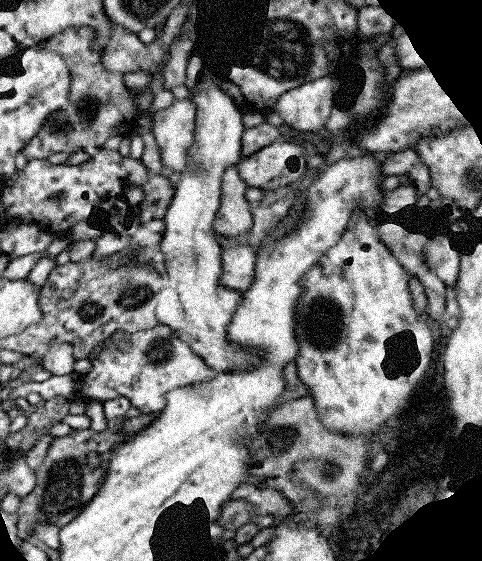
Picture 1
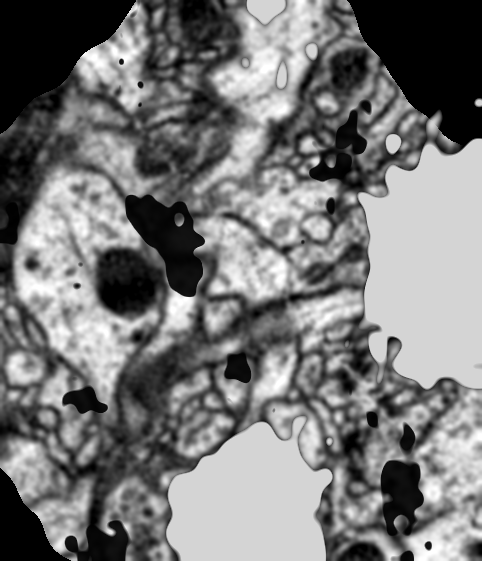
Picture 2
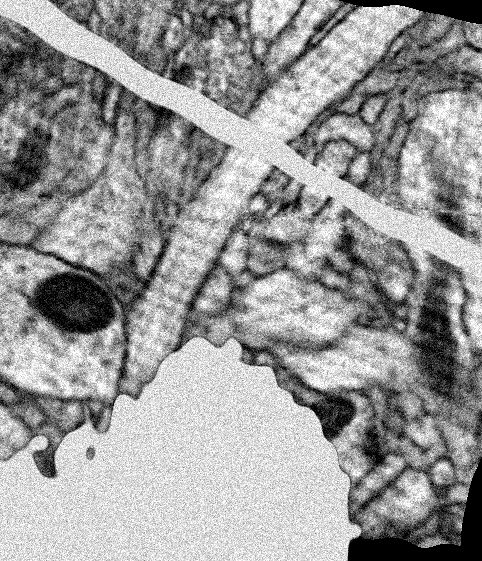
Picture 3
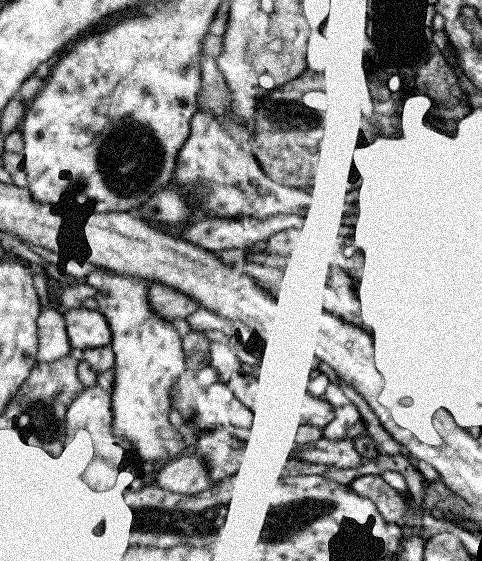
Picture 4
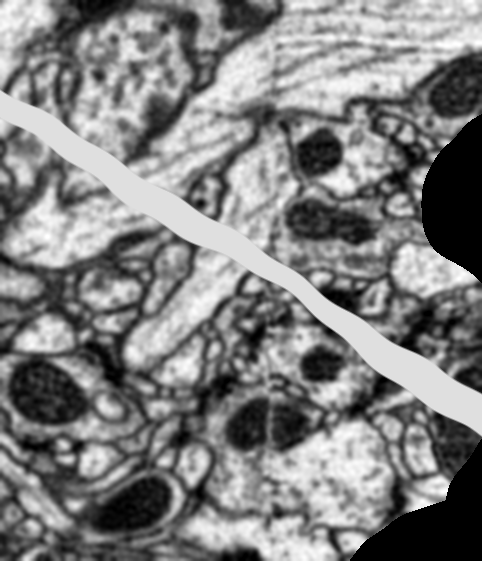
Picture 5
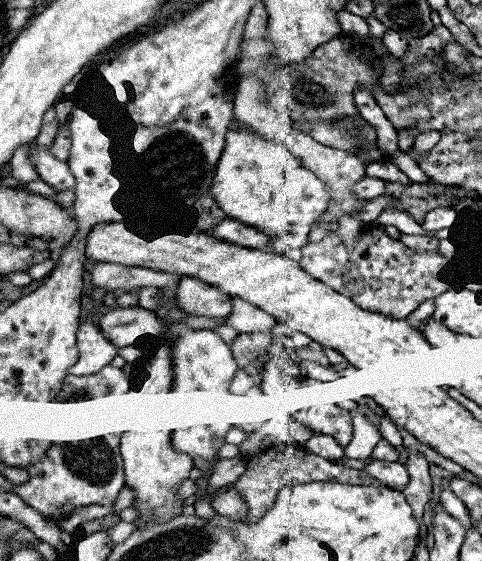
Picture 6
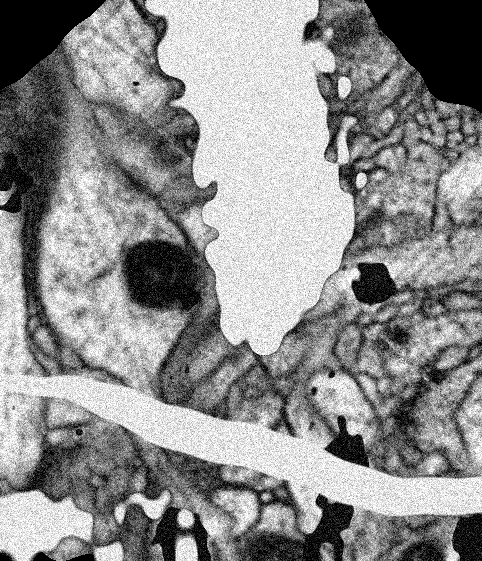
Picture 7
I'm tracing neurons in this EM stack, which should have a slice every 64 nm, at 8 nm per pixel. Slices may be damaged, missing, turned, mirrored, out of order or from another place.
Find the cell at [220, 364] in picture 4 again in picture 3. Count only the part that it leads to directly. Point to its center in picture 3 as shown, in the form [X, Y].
[288, 224]

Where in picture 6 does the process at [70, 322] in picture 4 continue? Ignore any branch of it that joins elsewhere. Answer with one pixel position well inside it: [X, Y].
[125, 328]

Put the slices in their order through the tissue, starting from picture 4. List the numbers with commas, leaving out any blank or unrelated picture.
4, 3, 6, 7, 2, 1, 5

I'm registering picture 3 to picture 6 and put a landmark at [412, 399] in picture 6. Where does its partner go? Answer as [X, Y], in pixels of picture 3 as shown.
[320, 77]

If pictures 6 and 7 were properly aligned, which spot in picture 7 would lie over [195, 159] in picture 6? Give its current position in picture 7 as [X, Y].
[170, 255]

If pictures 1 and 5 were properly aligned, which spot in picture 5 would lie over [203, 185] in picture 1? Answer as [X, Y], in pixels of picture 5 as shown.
[185, 304]

